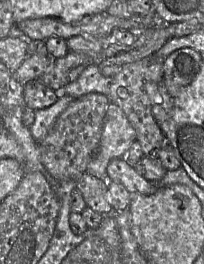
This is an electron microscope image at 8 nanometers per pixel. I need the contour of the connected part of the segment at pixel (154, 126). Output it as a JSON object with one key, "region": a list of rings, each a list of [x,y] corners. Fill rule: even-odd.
{"region":[[[151,56],[126,64],[113,77],[109,94],[106,95],[125,113],[136,131],[136,141],[139,142],[145,157],[156,155],[159,149],[167,145],[161,124],[152,113],[153,105],[159,103],[160,99],[159,84],[164,82],[163,60],[160,57]]]}

